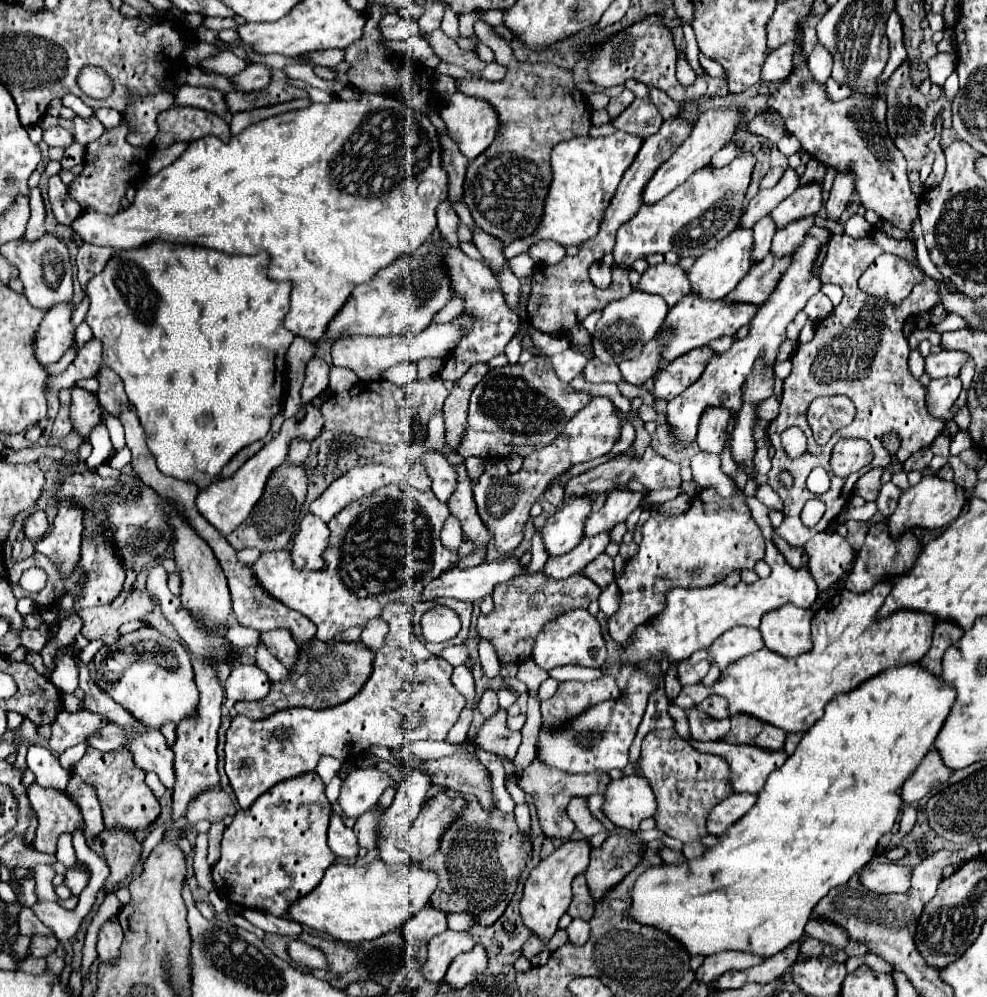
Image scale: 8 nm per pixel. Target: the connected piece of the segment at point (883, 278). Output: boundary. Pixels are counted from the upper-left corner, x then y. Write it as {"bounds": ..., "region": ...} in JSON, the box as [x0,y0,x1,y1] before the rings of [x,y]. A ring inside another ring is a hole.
{"bounds":[860,254,928,305],"region":[[[892,254],[880,255],[860,277],[860,287],[866,295],[872,295],[888,305],[896,305],[906,299],[914,285],[924,283],[928,275],[918,261],[898,259]]]}

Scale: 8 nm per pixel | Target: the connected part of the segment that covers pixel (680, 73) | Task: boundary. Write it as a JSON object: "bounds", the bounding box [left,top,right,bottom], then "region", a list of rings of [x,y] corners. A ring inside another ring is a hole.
{"bounds":[676,51,696,87],"region":[[[679,51],[678,60],[676,64],[676,77],[681,85],[684,87],[692,85],[696,79],[696,74],[690,67],[684,54]]]}

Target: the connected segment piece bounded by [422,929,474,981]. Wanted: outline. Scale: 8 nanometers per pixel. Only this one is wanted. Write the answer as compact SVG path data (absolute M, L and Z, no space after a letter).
M444 931L442 935L434 935L428 943L428 961L422 969L424 977L430 981L440 981L446 975L446 967L452 963L452 959L464 951L470 951L474 947L474 937L470 933L458 933L458 931Z

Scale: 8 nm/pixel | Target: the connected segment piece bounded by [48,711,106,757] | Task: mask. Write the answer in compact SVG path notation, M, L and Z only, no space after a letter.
M62 711L52 723L52 737L48 741L50 751L54 751L56 757L60 757L68 747L96 735L96 731L100 731L104 725L106 721L98 713Z

